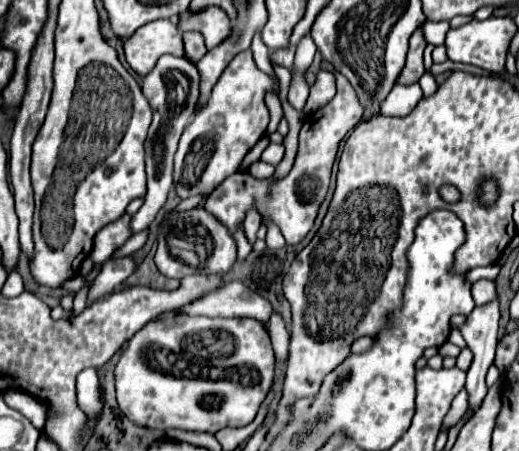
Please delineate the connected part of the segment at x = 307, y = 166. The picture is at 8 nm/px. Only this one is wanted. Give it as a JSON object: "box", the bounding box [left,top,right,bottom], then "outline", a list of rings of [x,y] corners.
{"box":[204,61,362,245],"outline":[[[326,61],[320,63],[320,69],[336,75],[336,95],[326,107],[318,109],[316,113],[306,115],[302,129],[300,129],[298,155],[296,155],[292,171],[282,181],[276,181],[274,185],[268,185],[268,181],[256,181],[250,173],[234,173],[230,175],[230,179],[224,179],[222,185],[218,185],[216,191],[210,193],[208,201],[204,203],[204,207],[208,207],[208,211],[220,223],[224,223],[230,231],[236,229],[240,221],[244,221],[246,209],[252,205],[256,205],[262,217],[270,217],[280,227],[286,243],[290,245],[302,241],[306,233],[312,229],[318,207],[322,199],[326,197],[328,185],[330,185],[330,173],[332,173],[332,163],[338,153],[338,145],[342,137],[350,129],[354,129],[362,119],[362,105],[358,103],[356,93],[350,87],[348,79],[342,73],[334,71],[334,67]]]}

